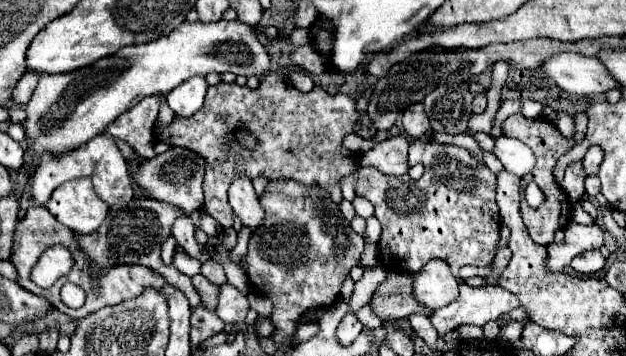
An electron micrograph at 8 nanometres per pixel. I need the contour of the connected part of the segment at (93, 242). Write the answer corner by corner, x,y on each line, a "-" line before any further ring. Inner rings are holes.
137,197
127,207
111,207
107,219
95,233
89,233
89,235
75,233
75,241
79,243
79,249
83,251
83,255
91,261
95,277
99,275
99,271
105,271
107,267
113,267
113,265
145,265
145,267
159,271
171,285
181,287
181,291
189,299
191,307
195,309
195,307
199,307
201,300
199,293
191,285
191,279
187,275
175,271
173,265
165,265
159,255
161,245
169,237
171,223
181,213
183,211
179,211
177,207
171,207
169,203
155,203
153,199

